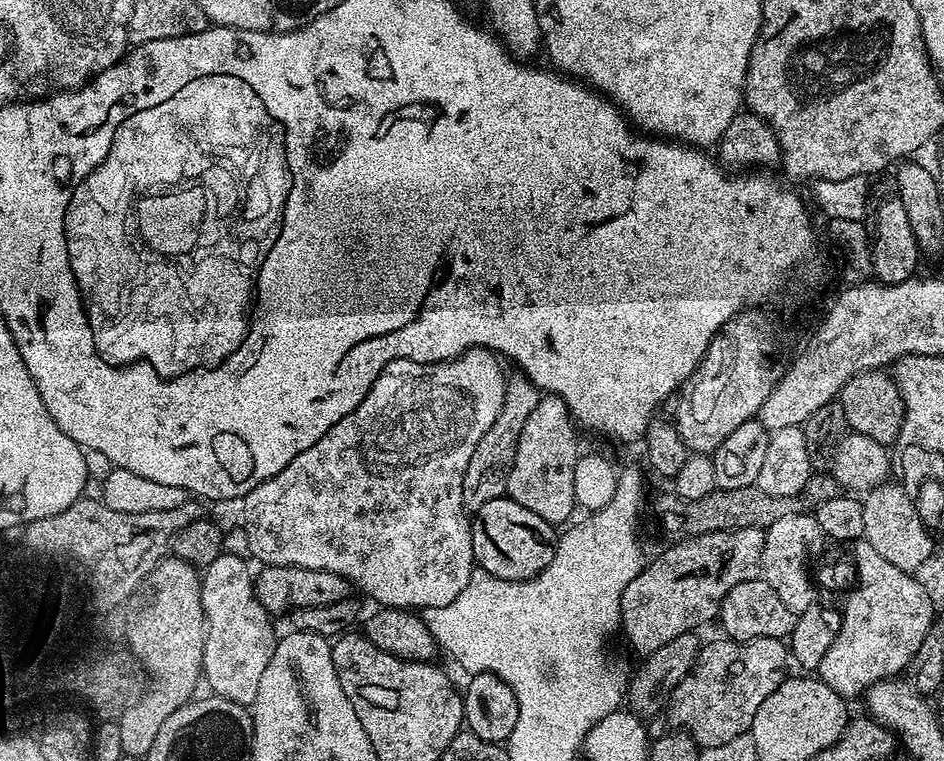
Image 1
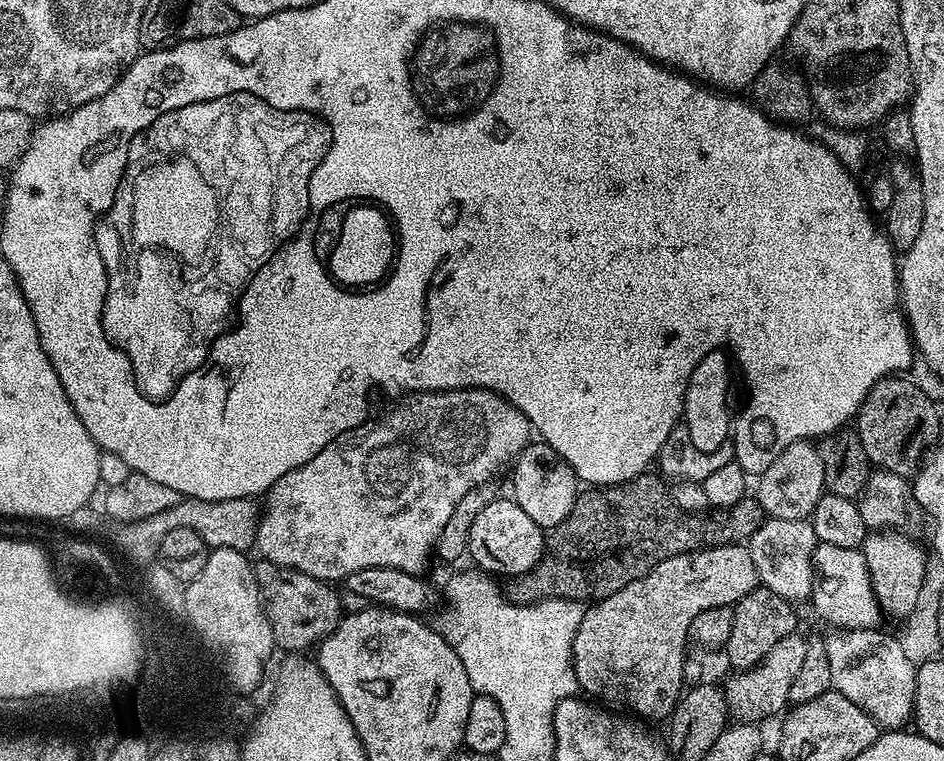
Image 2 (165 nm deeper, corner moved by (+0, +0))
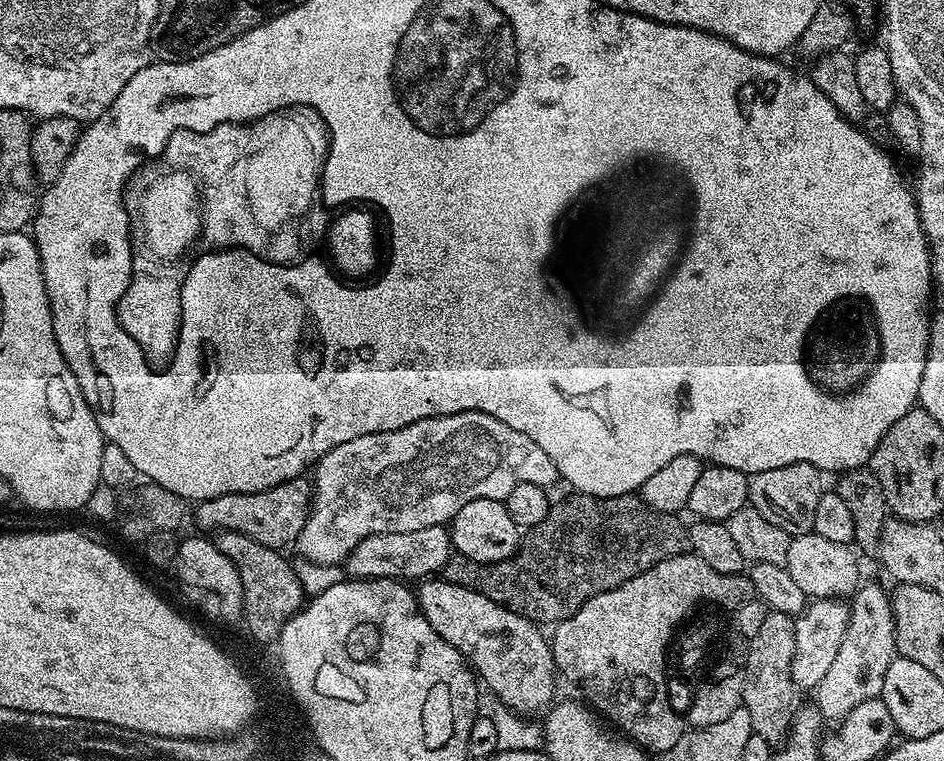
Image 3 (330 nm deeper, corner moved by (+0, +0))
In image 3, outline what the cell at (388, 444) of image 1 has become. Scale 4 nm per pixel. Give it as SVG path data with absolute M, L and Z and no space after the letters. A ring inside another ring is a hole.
M463 412L422 418L422 422L402 426L402 430L362 434L362 438L342 442L342 446L334 446L334 450L316 461L310 479L312 508L295 547L300 548L299 555L303 559L315 564L343 565L362 538L383 532L426 530L426 526L435 524L447 525L458 510L462 510L466 502L474 502L474 498L507 501L510 490L522 482L548 490L558 480L558 473L554 462L550 462L534 438L518 434L518 430L506 426L506 422L498 422L498 418L490 418L490 414Z

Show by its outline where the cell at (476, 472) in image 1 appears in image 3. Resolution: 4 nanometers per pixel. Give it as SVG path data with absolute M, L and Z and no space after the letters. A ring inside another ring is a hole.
M443 524L426 526L426 530L414 530L413 532L383 532L362 538L358 546L349 554L342 567L349 577L361 580L399 580L419 581L421 578L432 578L443 569L445 562L452 557L452 533Z

